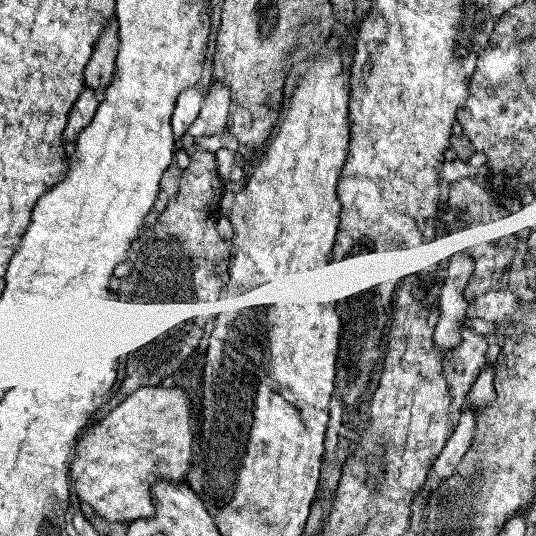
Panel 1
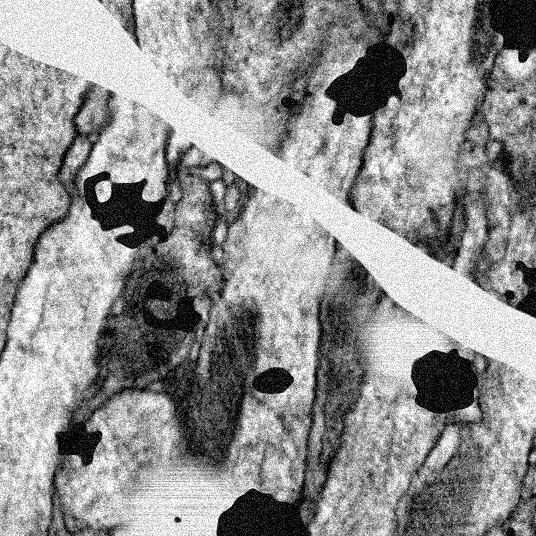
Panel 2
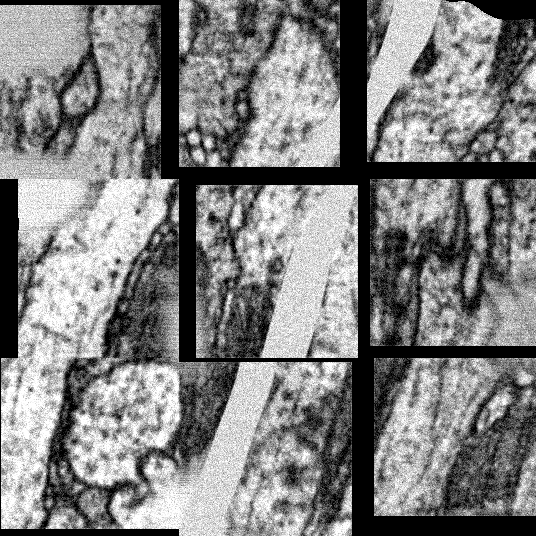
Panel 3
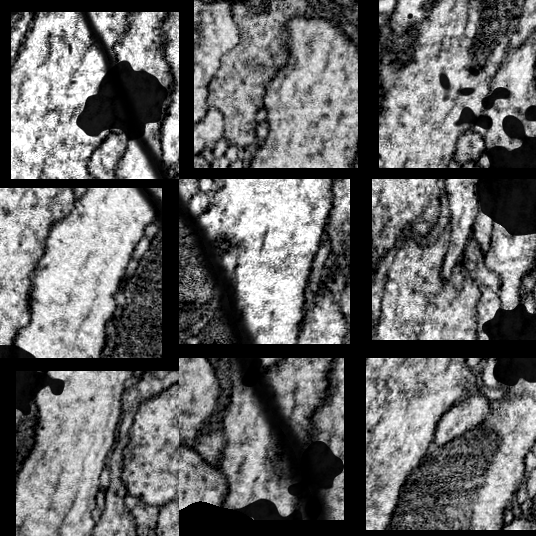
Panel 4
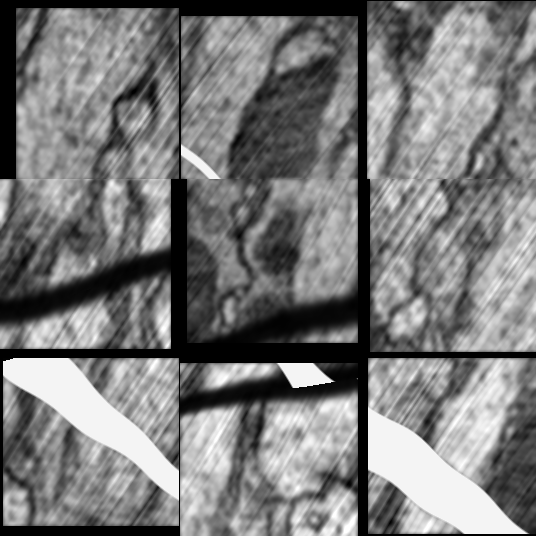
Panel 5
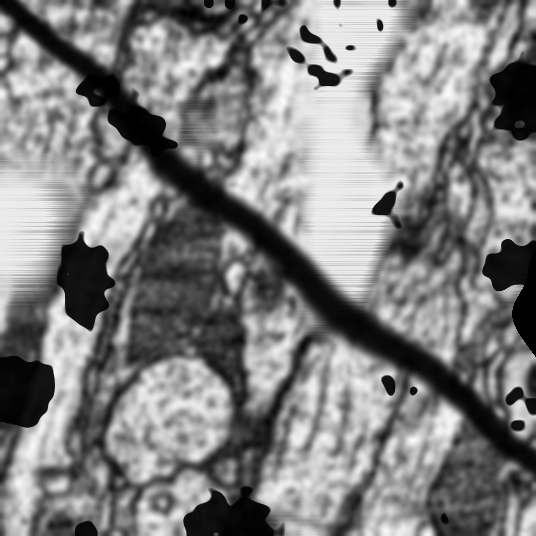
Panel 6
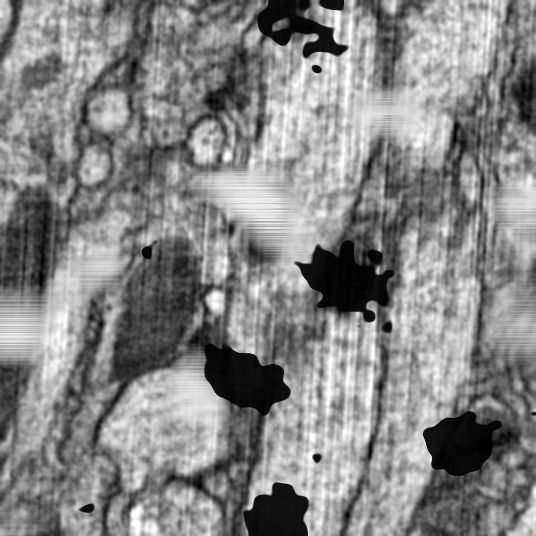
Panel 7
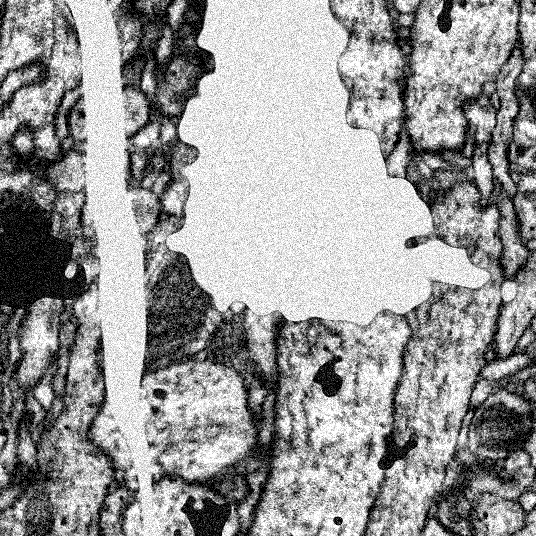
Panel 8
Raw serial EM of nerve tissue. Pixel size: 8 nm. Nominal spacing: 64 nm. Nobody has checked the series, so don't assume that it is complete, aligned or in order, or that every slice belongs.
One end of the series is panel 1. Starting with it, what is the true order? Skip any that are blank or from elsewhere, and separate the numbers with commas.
1, 2, 3, 4, 5, 6, 7, 8

